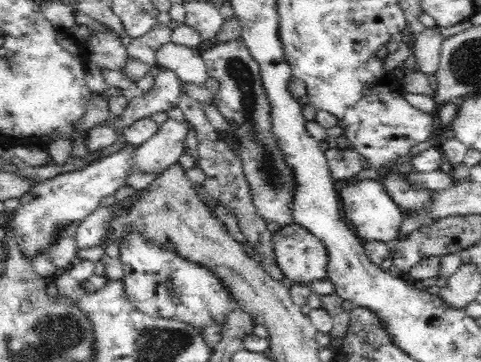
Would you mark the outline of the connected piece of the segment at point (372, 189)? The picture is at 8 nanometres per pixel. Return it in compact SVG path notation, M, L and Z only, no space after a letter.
M354 178L342 186L339 197L342 215L363 242L378 241L385 243L395 240L398 236L405 214L388 195L388 191L384 189L384 185L380 184L380 181Z

